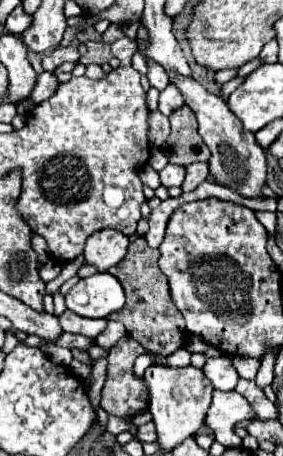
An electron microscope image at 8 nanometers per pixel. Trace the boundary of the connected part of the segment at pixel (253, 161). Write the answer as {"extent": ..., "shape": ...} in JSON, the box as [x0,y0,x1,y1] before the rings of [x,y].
{"extent":[172,76,266,198],"shape":[[[176,76],[172,84],[180,90],[184,96],[184,102],[192,108],[192,112],[198,118],[198,132],[206,146],[210,148],[212,156],[208,160],[210,176],[216,178],[218,184],[246,196],[246,198],[264,198],[262,188],[266,184],[266,154],[256,144],[252,132],[242,132],[240,122],[236,116],[228,110],[226,102],[208,90],[204,90],[192,76]]]}

